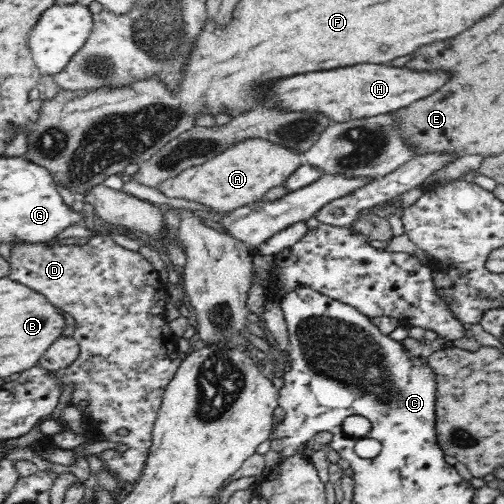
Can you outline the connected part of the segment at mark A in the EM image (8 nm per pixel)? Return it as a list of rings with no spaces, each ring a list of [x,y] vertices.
[[[250,137],[236,141],[222,152],[202,164],[192,166],[168,178],[160,184],[160,190],[172,198],[188,198],[212,206],[216,210],[230,212],[238,207],[256,202],[269,190],[281,186],[283,182],[304,164],[303,153],[290,147],[270,142],[262,137]]]

